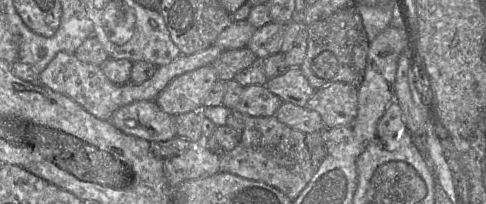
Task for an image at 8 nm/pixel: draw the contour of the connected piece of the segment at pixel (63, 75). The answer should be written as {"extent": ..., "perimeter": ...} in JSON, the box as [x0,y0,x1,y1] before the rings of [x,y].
{"extent":[39,45,222,120],"perimeter":[[[211,45],[207,49],[194,54],[180,55],[169,64],[157,67],[153,77],[139,85],[130,82],[117,85],[105,76],[102,67],[82,62],[75,54],[61,51],[39,74],[39,82],[58,93],[68,96],[96,118],[109,120],[117,109],[125,105],[137,101],[154,101],[157,95],[174,78],[200,67],[211,65],[222,51],[220,47]]]}

